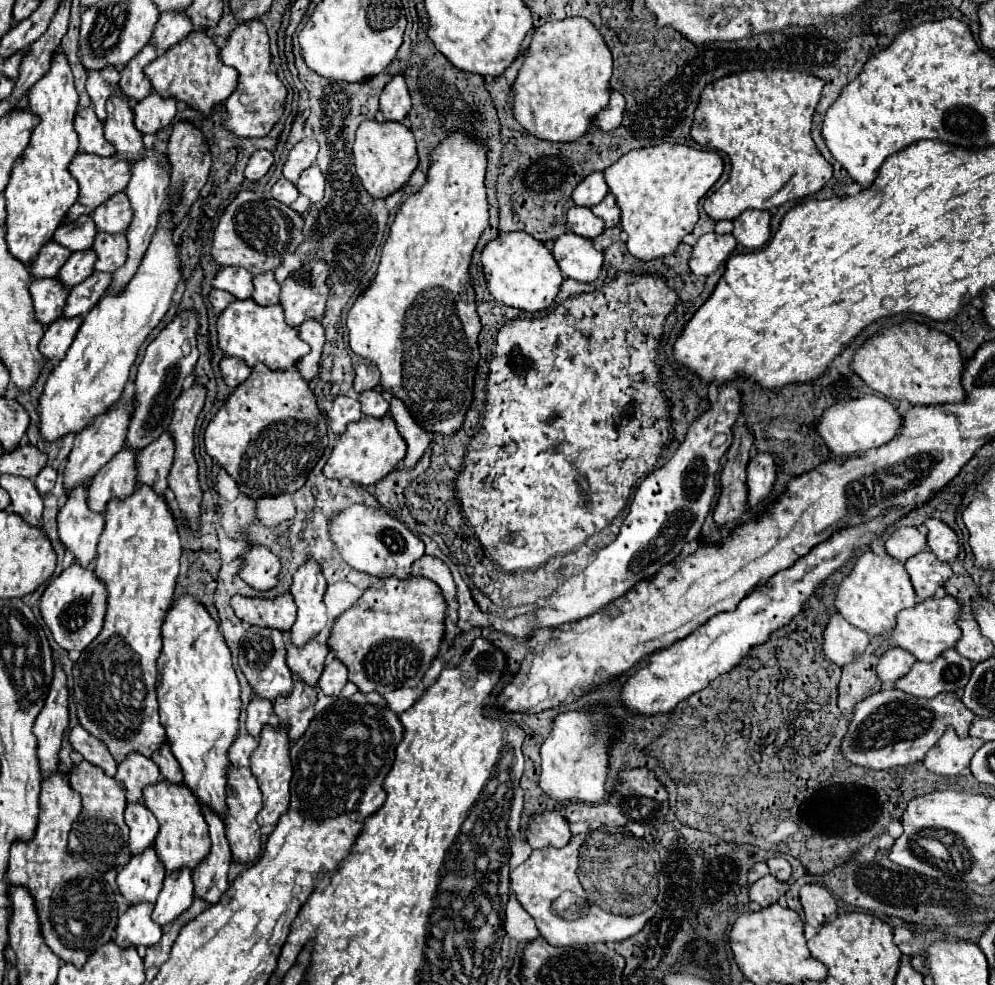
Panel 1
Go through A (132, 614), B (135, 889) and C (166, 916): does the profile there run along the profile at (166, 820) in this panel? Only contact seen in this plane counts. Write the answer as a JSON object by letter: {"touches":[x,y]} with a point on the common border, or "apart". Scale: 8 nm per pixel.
{"A":{"touches":[158,748]},"B":{"touches":[159,859]},"C":{"touches":[180,869]}}

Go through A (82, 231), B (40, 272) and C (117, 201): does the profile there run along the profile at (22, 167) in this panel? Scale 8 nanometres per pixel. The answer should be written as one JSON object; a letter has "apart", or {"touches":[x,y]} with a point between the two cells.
{"A":{"touches":[55,230]},"B":{"touches":[37,252]},"C":"apart"}

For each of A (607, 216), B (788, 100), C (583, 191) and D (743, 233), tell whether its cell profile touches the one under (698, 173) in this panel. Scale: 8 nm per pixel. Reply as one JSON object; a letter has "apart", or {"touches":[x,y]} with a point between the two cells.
{"A":{"touches":[617,206]},"B":{"touches":[707,149]},"C":{"touches":[605,181]},"D":"apart"}

